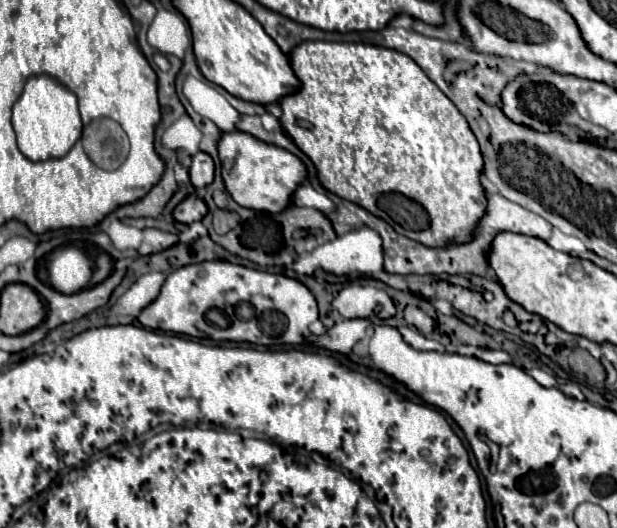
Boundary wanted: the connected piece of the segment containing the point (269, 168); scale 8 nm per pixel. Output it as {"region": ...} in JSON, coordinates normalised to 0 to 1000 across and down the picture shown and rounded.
{"region":[[[387,246],[358,250],[352,269],[352,288],[361,311],[358,333],[365,345],[365,360],[387,390],[397,394],[410,394],[423,402],[455,402],[462,386],[472,386],[475,360],[498,333],[498,322],[481,295],[475,295],[472,288],[452,277],[417,265],[400,250],[387,250]]]}

